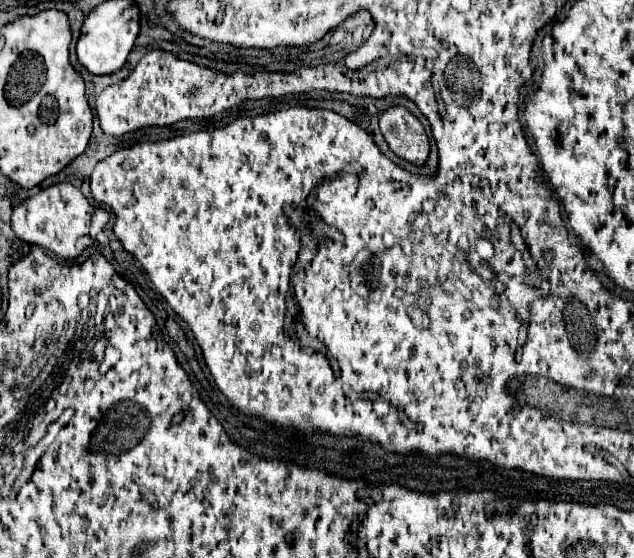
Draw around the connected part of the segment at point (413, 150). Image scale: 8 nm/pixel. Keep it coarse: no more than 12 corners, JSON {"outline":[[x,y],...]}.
{"outline":[[391,106],[379,118],[389,148],[413,164],[429,156],[423,124]]}

